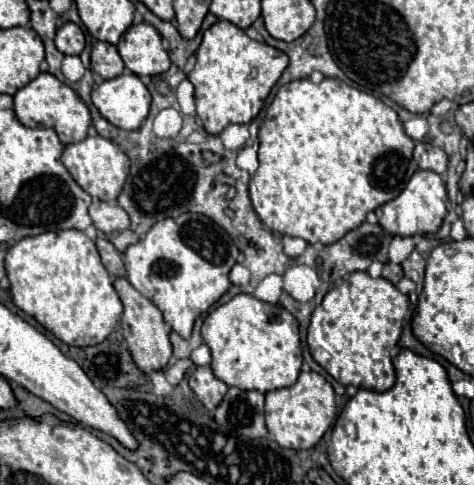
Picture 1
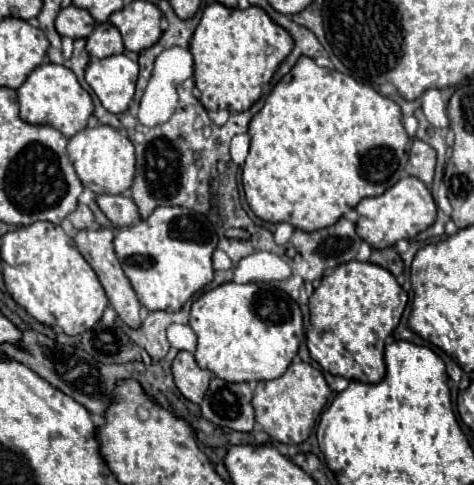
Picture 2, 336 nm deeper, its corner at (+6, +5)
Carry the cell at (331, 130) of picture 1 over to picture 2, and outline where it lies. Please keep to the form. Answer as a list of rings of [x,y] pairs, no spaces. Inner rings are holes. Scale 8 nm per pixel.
[[[302,56],[296,66],[274,86],[264,108],[250,122],[250,154],[241,168],[241,183],[252,212],[266,222],[288,222],[312,232],[334,224],[362,198],[380,196],[394,186],[408,162],[410,138],[402,126],[400,106],[380,96],[370,85],[352,76],[320,68]]]

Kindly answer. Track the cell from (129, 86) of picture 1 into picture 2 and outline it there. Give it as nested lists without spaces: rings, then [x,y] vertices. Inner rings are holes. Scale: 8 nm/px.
[[[114,54],[102,60],[92,60],[86,68],[86,82],[92,86],[102,106],[112,114],[126,112],[134,98],[138,64],[126,54]]]

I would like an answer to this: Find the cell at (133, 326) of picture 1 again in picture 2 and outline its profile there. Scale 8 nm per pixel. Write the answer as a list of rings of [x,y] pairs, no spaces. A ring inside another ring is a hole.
[[[86,228],[86,230],[78,230],[74,236],[74,242],[78,246],[78,252],[84,256],[84,260],[92,266],[92,270],[96,272],[100,284],[106,290],[108,302],[114,306],[114,310],[118,312],[118,316],[130,326],[130,328],[138,328],[138,324],[142,322],[140,318],[140,302],[136,298],[136,292],[130,286],[130,280],[124,276],[120,260],[116,258],[114,252],[114,230],[112,228]]]

